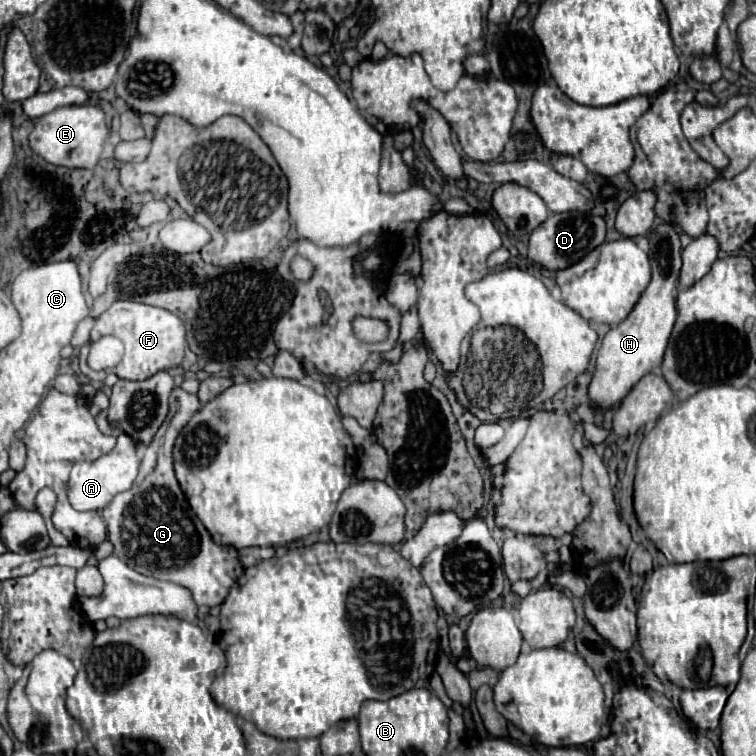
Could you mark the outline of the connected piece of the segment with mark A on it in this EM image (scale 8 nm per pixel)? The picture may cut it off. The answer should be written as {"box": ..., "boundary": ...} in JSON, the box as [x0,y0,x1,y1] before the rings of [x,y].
{"box":[68,434,138,510],"boundary":[[[120,434],[114,450],[94,462],[76,462],[70,474],[68,498],[72,508],[76,510],[102,510],[116,494],[130,490],[138,474],[138,458],[136,458],[136,442],[130,436]]]}

